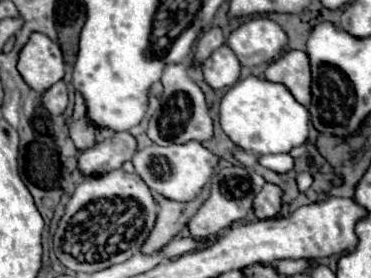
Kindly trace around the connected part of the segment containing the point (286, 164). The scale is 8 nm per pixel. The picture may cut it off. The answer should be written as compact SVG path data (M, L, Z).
M270 154L270 156L260 156L258 162L264 166L264 168L270 168L278 174L282 172L288 172L294 168L294 160L290 154Z

